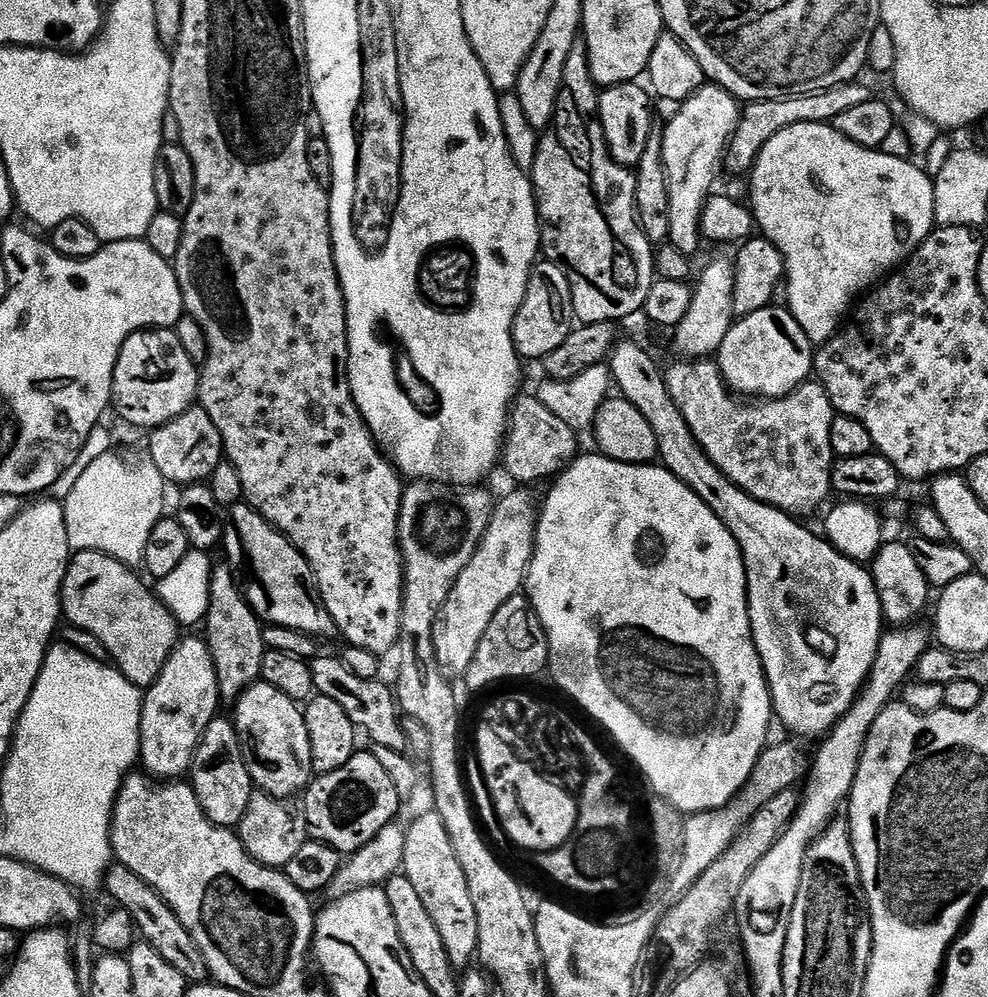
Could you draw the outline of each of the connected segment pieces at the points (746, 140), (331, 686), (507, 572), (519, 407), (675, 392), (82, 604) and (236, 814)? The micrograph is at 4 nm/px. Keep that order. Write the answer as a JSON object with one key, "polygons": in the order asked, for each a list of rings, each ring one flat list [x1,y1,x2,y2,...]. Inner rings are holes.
{"polygons":[[[861,82,834,86,829,92,813,92,811,96,799,98,785,98,782,100,758,100,749,103,743,109,739,127,732,136,730,151,726,157,727,171,751,173,756,164,758,154,774,134,778,134,783,128,789,128,795,124,826,124,834,122,838,114,846,114,846,110,854,110,854,106,862,106,862,102,873,99,871,92]],[[320,656,311,661,312,686,319,695,334,698,342,710,356,724,361,733,364,732,373,740,373,745,389,748,403,753,408,744,408,736,400,725,402,713,398,707,395,691,383,684,383,679,358,678,354,670,350,670,343,659,335,660,332,656]],[[516,490,509,496,499,497,498,503,492,509,490,526,474,554,470,558,468,565,458,574,450,594,446,598,444,607,441,608,436,621,436,629,432,631,432,641,434,642,434,654,436,662,445,673,463,674,467,672,474,654,478,650,478,642,486,634,486,626,498,614,500,607,509,600,511,596,517,595,525,587,528,568,532,564,532,550,536,547,536,522,538,519,537,501,532,501,532,496,528,490]],[[521,395,510,409,502,449,502,468,504,464,509,478,520,483,517,485,530,486,528,484,534,480,547,481,549,478,559,476,576,459,578,433,570,426,566,426,566,422,558,418,558,414,546,410,539,395,523,396]],[[680,358,677,364,672,364,666,368,664,372,664,381,670,390,670,398,674,398,674,406,678,406,678,410,682,410,682,418,686,418,686,426,690,426,690,430,694,434,694,438,702,446,702,450,710,458,710,462,714,462,714,466,718,466,718,470,722,470,722,474,726,474,726,478,730,478,730,482,734,482,746,494,750,494,758,502,769,504,775,508,780,508,787,512,793,518,805,518,811,512,816,512,828,500,828,495,833,495,832,486,832,470,834,467,834,453,832,451,832,442,830,434,832,423,836,421,838,415,835,406,830,402,830,394,819,382,805,382,799,388,795,388,789,396,780,396,777,400,766,400,763,398,741,398,737,393,731,391,728,383,724,380,724,375,720,369,719,363,712,358]],[[101,552,75,553,68,562,66,578,60,591,60,606,63,619,71,627,92,632,94,638,106,646,111,663,120,669,122,675,137,688,147,690,160,677,165,662,176,649,182,628,157,593,151,587,148,589,132,572,135,571,129,565]],[[217,718,210,722,210,726,206,726,196,756,192,760,190,783,210,822,230,829,239,825,240,819,246,814,246,806,252,797,254,785,248,767,244,765,240,739,231,719]]]}

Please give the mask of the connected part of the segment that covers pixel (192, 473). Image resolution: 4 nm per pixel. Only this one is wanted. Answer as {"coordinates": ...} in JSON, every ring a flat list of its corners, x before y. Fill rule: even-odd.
{"coordinates":[[199,406,187,408,178,414,178,418,151,429,149,436,152,437,148,440,146,451,169,485,183,486,207,481,212,471,225,459,222,434,218,434,214,418,210,418,210,414]]}

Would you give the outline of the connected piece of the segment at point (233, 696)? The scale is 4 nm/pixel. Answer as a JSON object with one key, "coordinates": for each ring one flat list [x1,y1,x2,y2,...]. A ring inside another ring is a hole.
{"coordinates":[[217,563,212,569,206,639,214,658,214,670,218,674,220,699,224,702,235,702,250,685,261,679,262,658,266,651,266,628,261,617,257,616,244,597,231,563,223,563]]}

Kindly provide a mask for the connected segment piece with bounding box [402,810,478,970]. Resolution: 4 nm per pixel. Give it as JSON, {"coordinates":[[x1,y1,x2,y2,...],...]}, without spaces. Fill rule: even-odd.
{"coordinates":[[434,810,418,815,407,825,405,838,402,874,410,878,414,890,418,890,418,898,422,898,422,906,426,906,426,914,430,914,442,938,449,965,456,970,467,969,476,956,478,914,474,914,474,902,470,899,466,876,462,874,462,864,458,862,458,854,454,854,441,816]]}

